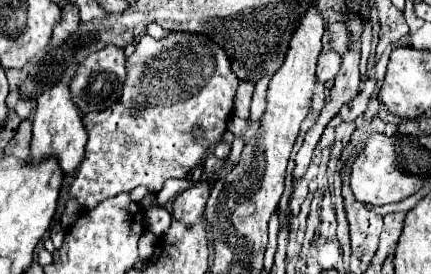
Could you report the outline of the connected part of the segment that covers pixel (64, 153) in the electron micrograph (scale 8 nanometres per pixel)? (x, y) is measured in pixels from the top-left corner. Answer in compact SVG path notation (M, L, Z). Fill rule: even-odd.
M66 73L66 77L58 85L54 85L54 89L48 89L46 93L42 93L42 97L38 97L36 115L34 115L34 123L32 123L32 141L30 141L32 161L38 163L42 159L54 157L66 177L72 175L76 171L76 167L80 165L80 161L84 159L84 147L88 141L80 111L70 97L68 83L70 83L70 73Z

